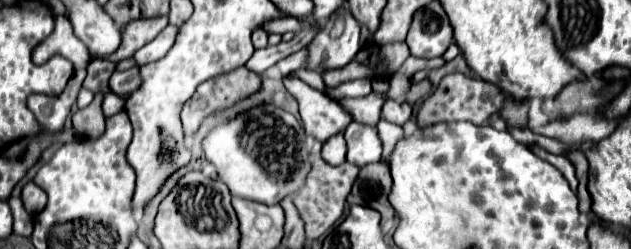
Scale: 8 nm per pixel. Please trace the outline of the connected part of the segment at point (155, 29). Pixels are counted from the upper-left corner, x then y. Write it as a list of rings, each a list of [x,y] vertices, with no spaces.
[[[154,16],[148,20],[132,20],[122,30],[122,44],[120,44],[118,52],[114,52],[114,56],[104,56],[104,60],[120,62],[124,58],[134,56],[136,50],[140,50],[150,40],[154,40],[166,28],[166,24],[168,24],[168,16]]]

